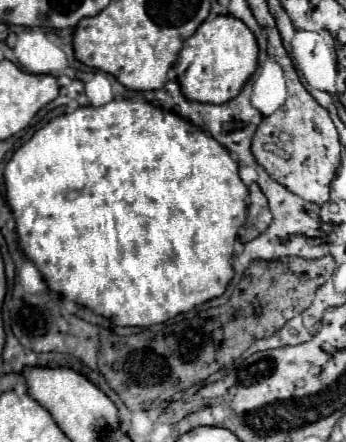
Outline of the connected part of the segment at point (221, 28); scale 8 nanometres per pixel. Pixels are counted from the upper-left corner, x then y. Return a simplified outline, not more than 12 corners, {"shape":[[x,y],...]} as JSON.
{"shape":[[210,16],[174,64],[188,100],[222,104],[258,64],[246,24]]}

